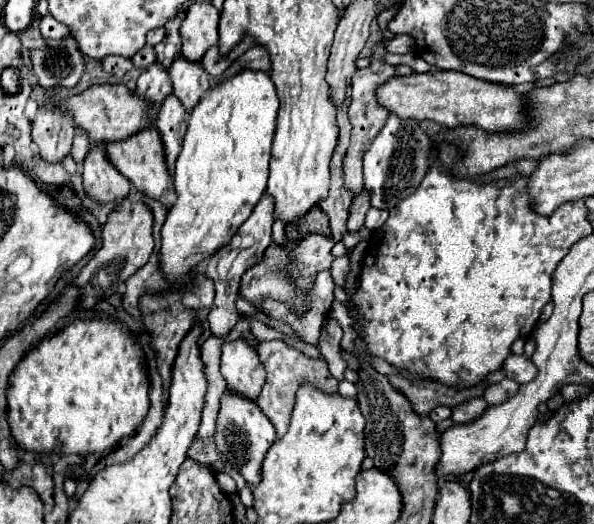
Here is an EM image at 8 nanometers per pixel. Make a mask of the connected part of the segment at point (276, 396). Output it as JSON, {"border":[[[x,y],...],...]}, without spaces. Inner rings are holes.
{"border":[[[271,340],[271,342],[259,342],[259,358],[267,368],[267,378],[265,384],[261,388],[261,394],[257,398],[257,404],[261,410],[265,410],[265,416],[269,416],[269,420],[275,424],[277,428],[277,436],[285,436],[289,420],[291,420],[291,410],[293,410],[293,400],[295,400],[295,392],[301,384],[313,384],[317,390],[327,392],[327,394],[337,394],[337,386],[339,382],[331,376],[327,362],[325,360],[315,360],[305,356],[303,352],[291,348],[287,342],[283,340]]]}

